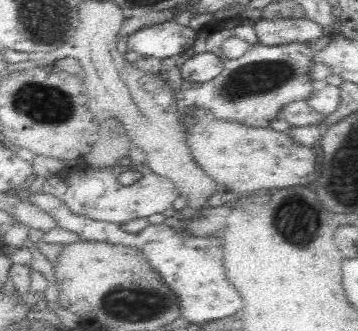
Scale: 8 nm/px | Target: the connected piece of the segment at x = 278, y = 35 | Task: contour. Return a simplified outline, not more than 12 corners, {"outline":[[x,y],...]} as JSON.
{"outline":[[306,18],[254,21],[266,45],[316,42],[320,24]]}

